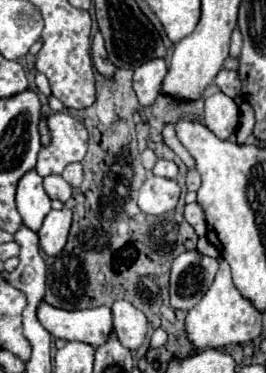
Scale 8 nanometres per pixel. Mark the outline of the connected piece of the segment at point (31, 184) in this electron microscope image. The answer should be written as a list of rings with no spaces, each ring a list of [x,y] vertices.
[[[36,170],[28,172],[18,182],[16,204],[24,220],[24,226],[28,226],[32,232],[38,232],[46,214],[50,212],[50,198],[42,188],[42,178],[38,176]]]

